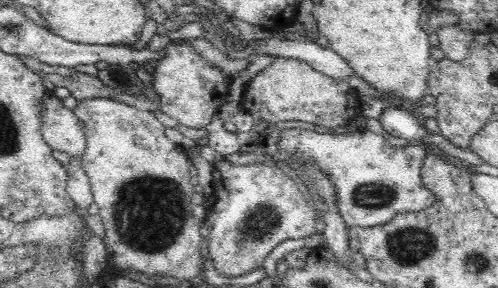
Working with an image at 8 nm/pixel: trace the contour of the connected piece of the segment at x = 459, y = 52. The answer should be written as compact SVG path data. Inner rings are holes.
M455 24L444 25L444 27L440 27L435 33L446 58L460 63L470 56L470 45L474 42L474 31L460 29Z

